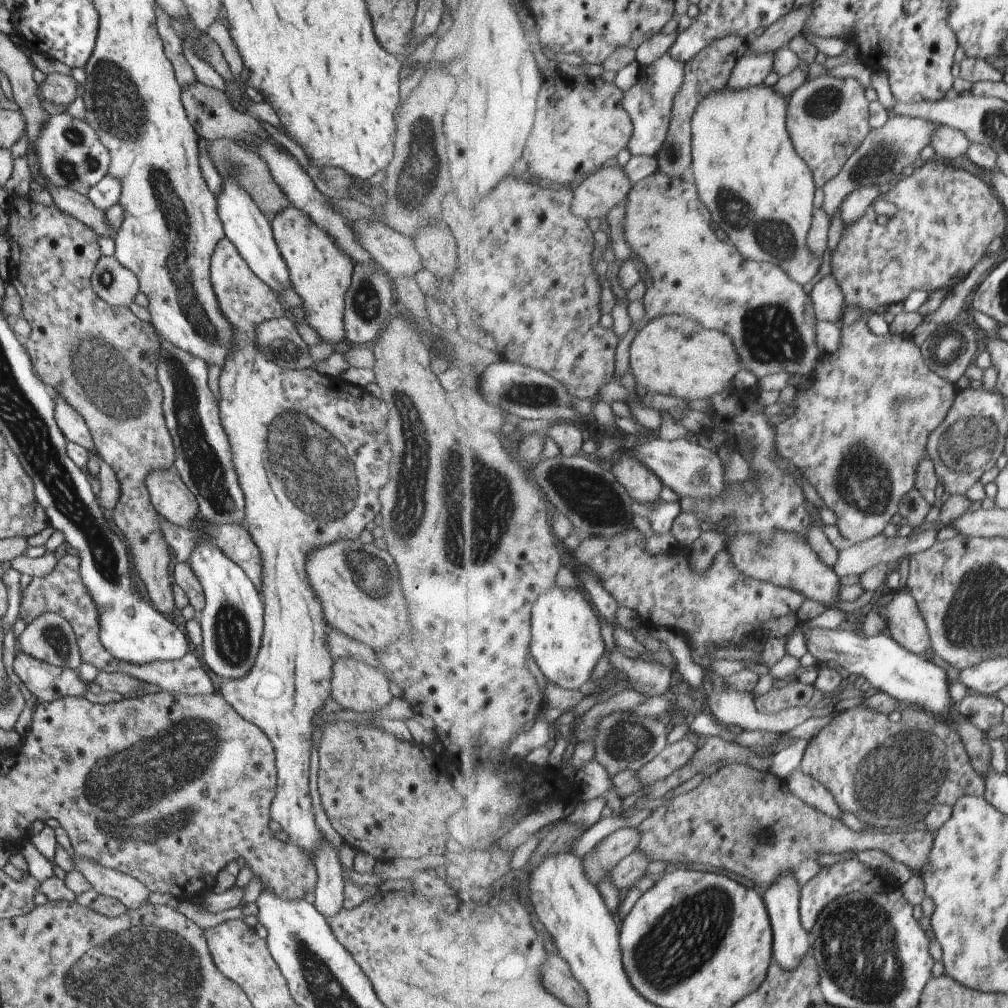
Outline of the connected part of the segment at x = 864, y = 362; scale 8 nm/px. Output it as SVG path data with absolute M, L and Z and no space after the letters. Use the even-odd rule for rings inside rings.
M864 316L842 327L837 352L822 354L810 378L812 385L795 394L791 404L794 413L776 424L778 450L798 466L805 480L815 486L824 504L837 516L837 528L845 543L854 545L857 520L863 516L855 504L887 504L887 520L900 512L903 497L915 488L917 466L927 457L930 436L949 414L959 390L955 383L931 369L924 358L922 346L917 346L910 336L892 335L890 330L885 335L873 334Z

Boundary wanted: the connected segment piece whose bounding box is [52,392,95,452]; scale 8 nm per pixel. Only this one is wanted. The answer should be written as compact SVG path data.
M52 392L54 400L54 419L67 441L81 445L87 452L94 451L92 438L79 412L75 410L57 392Z

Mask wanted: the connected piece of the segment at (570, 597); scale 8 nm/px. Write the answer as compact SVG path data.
M577 587L547 590L532 608L530 654L547 680L569 690L581 688L593 674L607 646L601 634L601 618L585 594Z

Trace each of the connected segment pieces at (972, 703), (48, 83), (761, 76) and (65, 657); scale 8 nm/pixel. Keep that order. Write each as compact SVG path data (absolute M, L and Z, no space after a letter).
M969 692L959 702L958 708L985 736L987 731L1003 718L1005 704L997 696Z
M51 73L38 84L39 97L55 106L67 106L77 96L76 82L69 75Z
M747 51L747 54L742 56L735 65L728 82L729 89L763 85L765 78L773 72L773 62L775 62L775 51L764 53Z
M56 613L35 617L25 625L17 644L23 653L54 667L77 671L82 663L71 625Z

